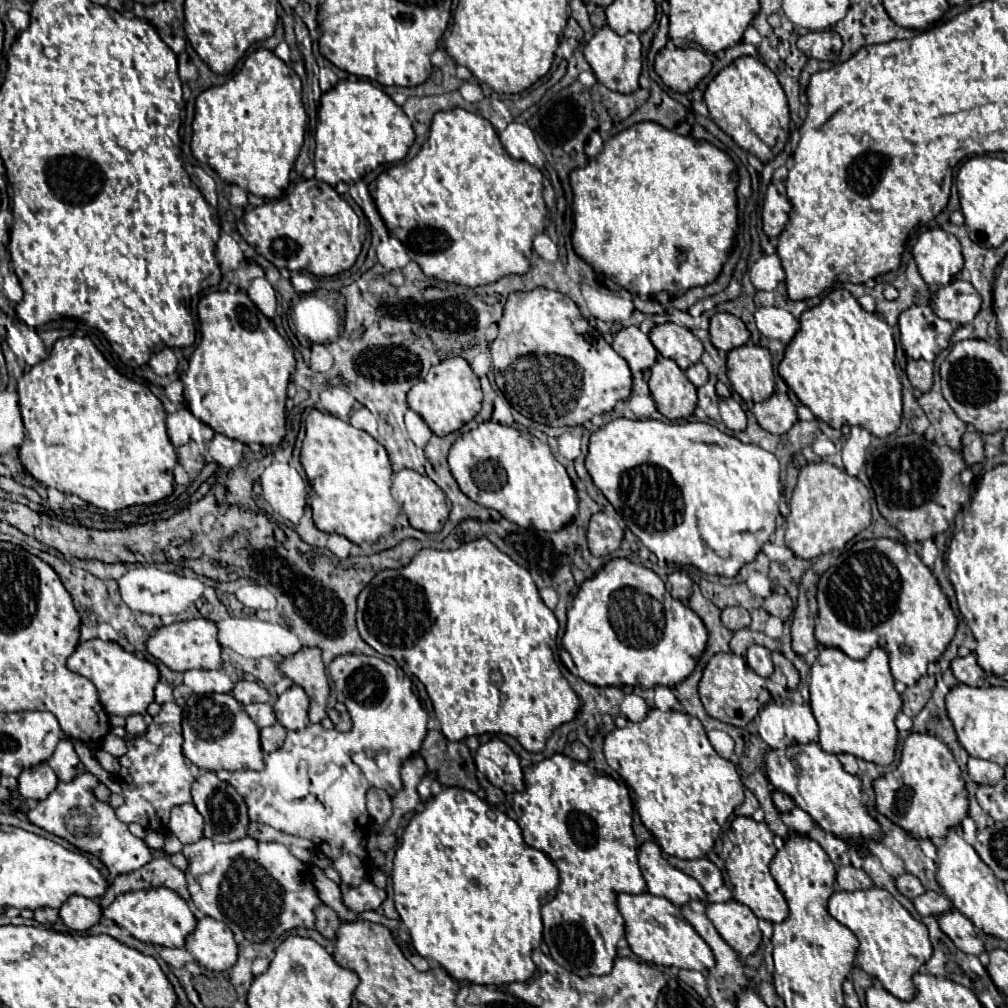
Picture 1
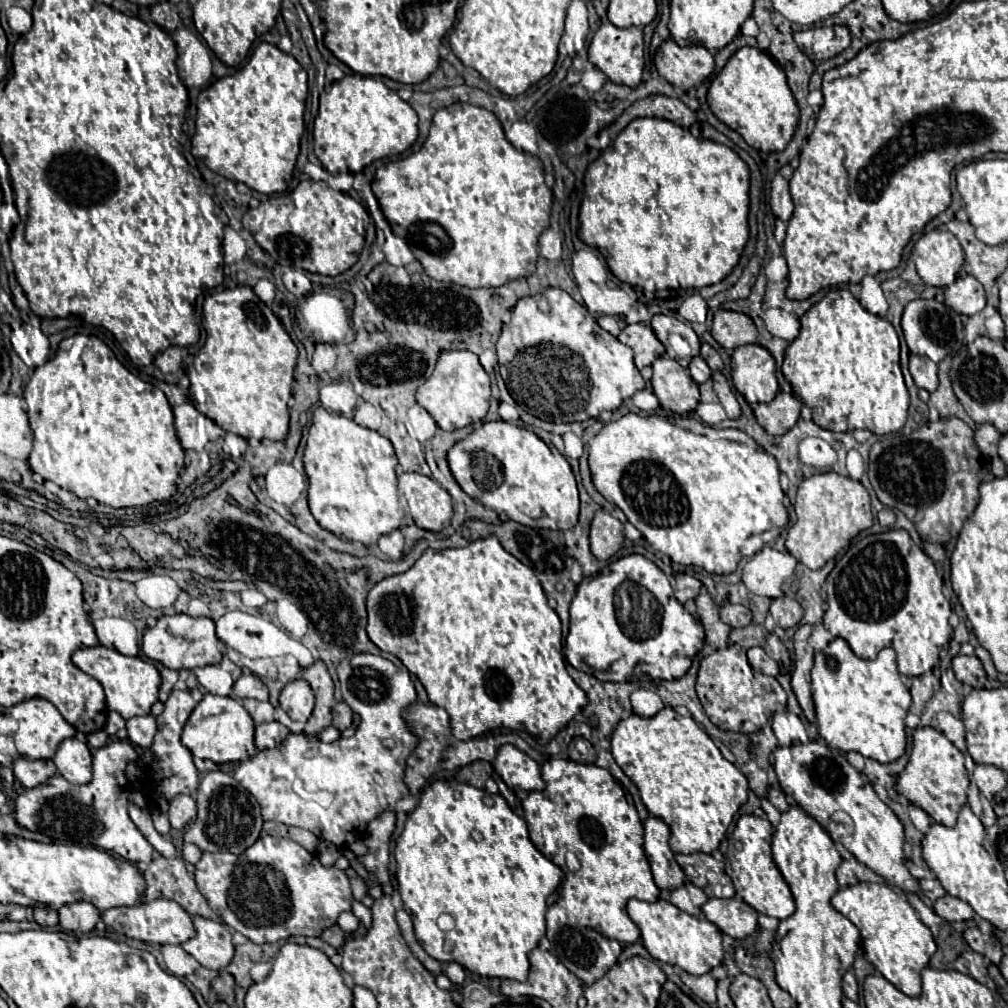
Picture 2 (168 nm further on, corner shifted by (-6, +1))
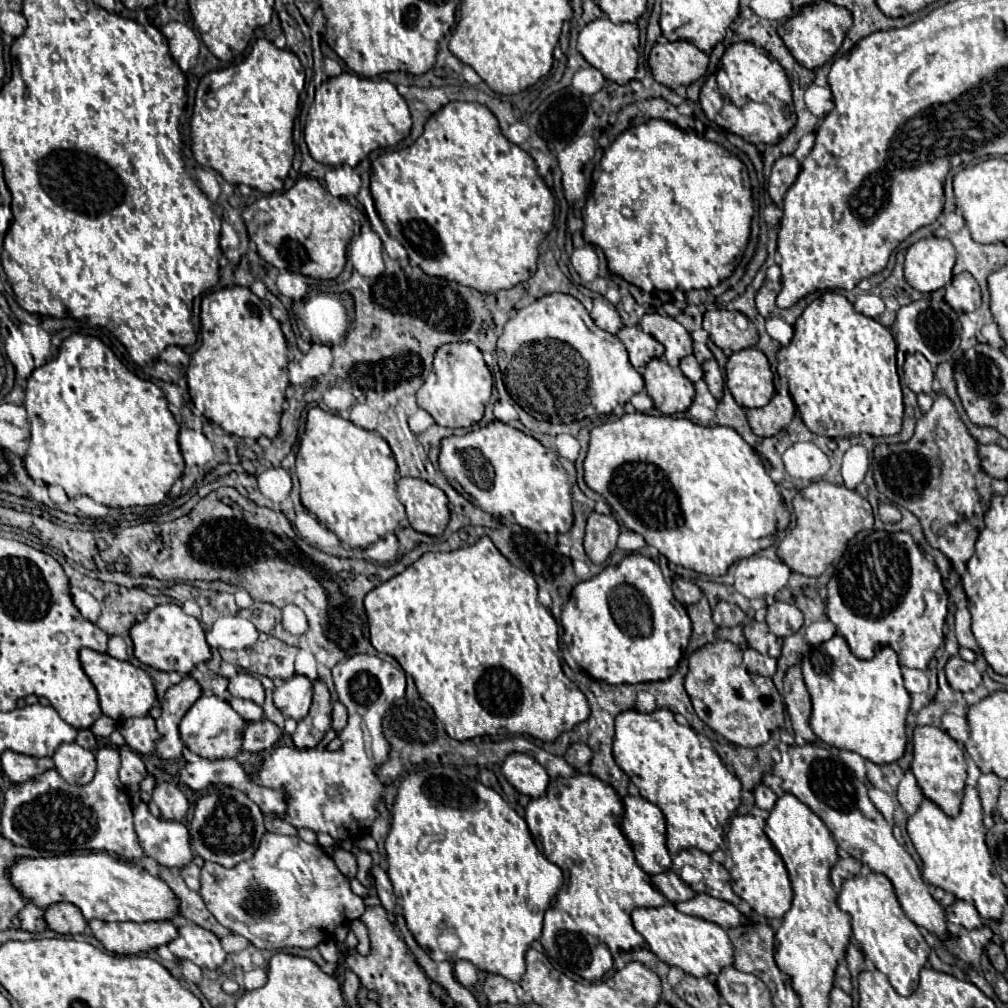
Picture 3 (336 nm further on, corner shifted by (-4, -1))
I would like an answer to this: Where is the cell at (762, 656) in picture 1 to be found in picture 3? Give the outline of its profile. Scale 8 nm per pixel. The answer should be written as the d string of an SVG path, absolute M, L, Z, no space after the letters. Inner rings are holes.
M752 648L744 650L743 665L748 668L748 672L760 674L760 676L774 676L774 672L776 672L776 660L770 656L764 656Z

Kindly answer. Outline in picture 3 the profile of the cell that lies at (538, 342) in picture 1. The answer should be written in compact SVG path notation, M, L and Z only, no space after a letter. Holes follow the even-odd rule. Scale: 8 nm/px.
M548 294L530 306L524 306L504 326L504 334L498 338L498 352L506 356L504 384L514 402L534 416L536 420L550 420L554 424L570 424L586 416L610 414L616 406L624 406L636 392L644 390L644 380L628 360L628 352L620 340L600 330L580 300L568 294ZM554 342L554 344L552 344ZM562 342L562 344L556 344ZM638 384L638 388L636 388ZM538 398L546 406L538 406Z

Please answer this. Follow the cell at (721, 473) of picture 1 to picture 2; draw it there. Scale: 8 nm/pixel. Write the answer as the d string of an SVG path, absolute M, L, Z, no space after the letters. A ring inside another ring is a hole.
M626 414L622 416L620 420L616 422L608 422L590 442L588 442L588 464L590 464L590 472L592 472L592 482L596 486L596 490L608 500L608 502L614 502L628 518L628 522L632 526L636 526L642 536L646 538L646 542L670 556L672 562L676 564L686 564L686 566L700 566L704 568L706 572L712 572L712 574L732 574L736 568L738 568L738 562L742 558L748 558L748 556L754 556L758 550L762 550L764 546L768 544L774 544L774 540L780 536L780 530L786 526L788 522L788 512L782 504L784 500L784 492L780 488L780 468L778 468L778 462L776 458L762 450L762 446L758 446L748 434L744 434L742 430L734 430L734 428L712 428L700 420L696 420L694 416L638 416L638 414Z

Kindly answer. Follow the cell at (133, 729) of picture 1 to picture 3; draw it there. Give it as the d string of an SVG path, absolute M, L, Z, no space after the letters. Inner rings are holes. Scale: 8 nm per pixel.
M152 716L128 718L118 730L124 736L126 744L134 752L146 754L146 756L156 754L156 742L160 740L160 732L156 730L156 724L154 724Z

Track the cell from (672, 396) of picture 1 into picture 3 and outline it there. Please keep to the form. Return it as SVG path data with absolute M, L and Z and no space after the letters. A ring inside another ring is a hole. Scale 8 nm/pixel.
M652 358L644 368L646 392L662 414L682 414L694 400L694 384L662 358Z

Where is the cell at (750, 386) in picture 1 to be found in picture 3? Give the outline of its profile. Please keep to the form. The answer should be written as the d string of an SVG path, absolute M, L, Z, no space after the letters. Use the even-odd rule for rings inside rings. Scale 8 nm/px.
M758 348L734 352L726 364L726 386L744 408L766 406L774 394L768 358Z

